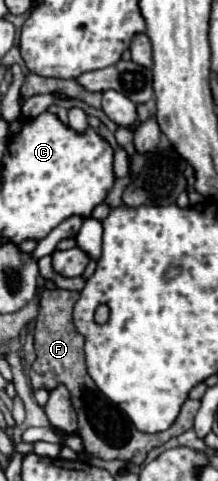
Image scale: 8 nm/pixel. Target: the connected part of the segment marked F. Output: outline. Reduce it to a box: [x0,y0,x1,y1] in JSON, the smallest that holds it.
[29,289,199,465]

